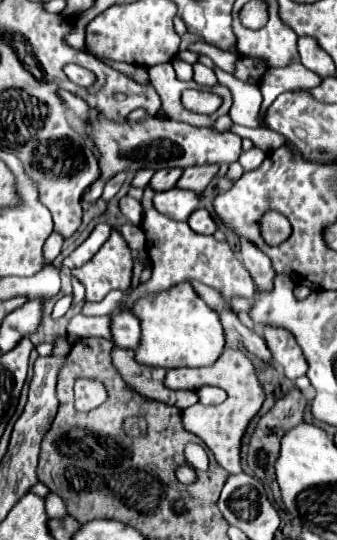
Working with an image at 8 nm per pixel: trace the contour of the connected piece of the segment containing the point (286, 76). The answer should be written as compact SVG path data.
M294 62L290 66L284 66L284 68L274 68L270 72L264 74L264 80L262 80L262 86L260 86L260 92L264 96L264 102L262 102L262 110L260 110L260 116L258 116L258 122L262 128L268 128L266 126L266 110L268 106L282 94L282 92L288 92L288 90L294 90L294 88L312 88L320 82L318 74L312 74L308 68L304 68L302 64Z

